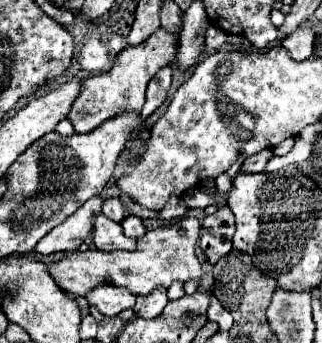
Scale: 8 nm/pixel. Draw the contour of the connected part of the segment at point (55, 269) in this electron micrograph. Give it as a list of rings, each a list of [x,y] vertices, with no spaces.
[[[185,216],[175,220],[169,226],[159,226],[155,230],[149,230],[143,238],[137,240],[135,252],[75,250],[75,252],[67,252],[57,262],[49,262],[47,270],[61,290],[77,294],[77,296],[85,296],[103,280],[123,286],[133,294],[149,294],[157,286],[169,288],[173,280],[187,282],[191,278],[201,278],[201,264],[195,254],[195,248],[199,242],[199,230],[201,230],[199,220],[193,216]]]

